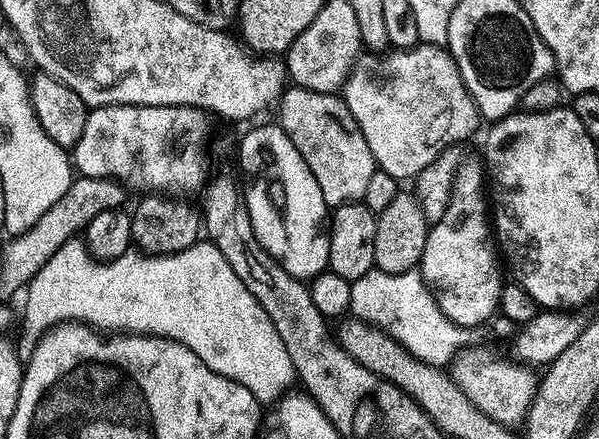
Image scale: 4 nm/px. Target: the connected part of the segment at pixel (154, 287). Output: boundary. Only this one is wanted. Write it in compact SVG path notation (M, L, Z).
M75 239L64 243L24 290L26 318L22 321L22 334L16 337L18 356L29 358L38 341L59 323L85 323L99 331L125 331L130 335L169 337L170 340L188 347L216 375L248 387L260 403L277 403L287 396L290 384L295 384L296 374L288 350L280 339L268 311L256 303L252 291L240 283L240 275L228 267L228 259L209 240L200 239L192 247L179 253L143 255L131 251L115 261L95 261L86 250L86 242Z

